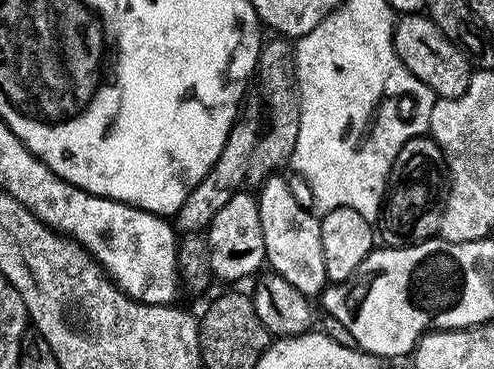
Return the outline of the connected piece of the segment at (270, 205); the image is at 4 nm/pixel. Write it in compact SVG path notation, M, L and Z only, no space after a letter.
M277 175L269 178L258 197L264 223L266 260L274 273L282 276L302 295L309 299L318 299L331 284L328 263L324 263L322 222L302 206L301 199L294 194L293 187L283 177Z

